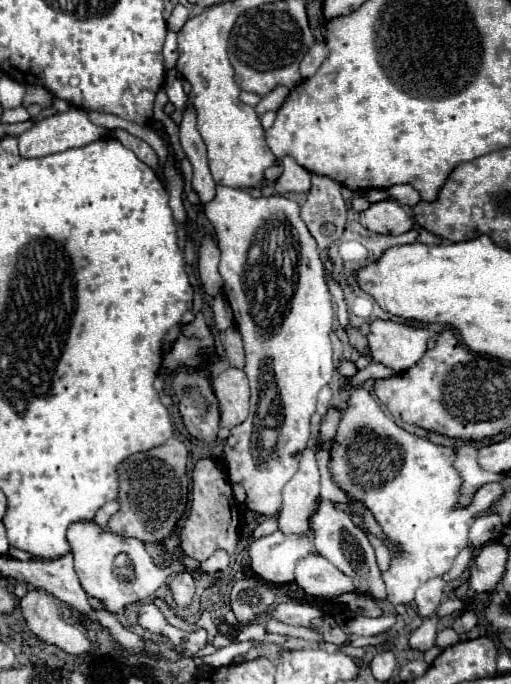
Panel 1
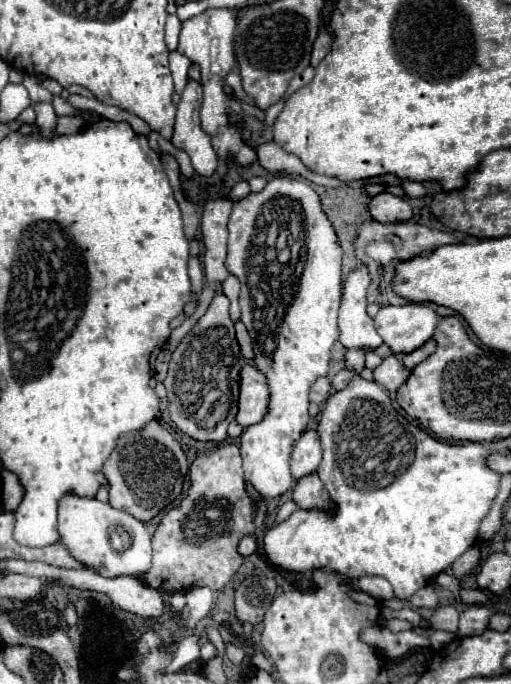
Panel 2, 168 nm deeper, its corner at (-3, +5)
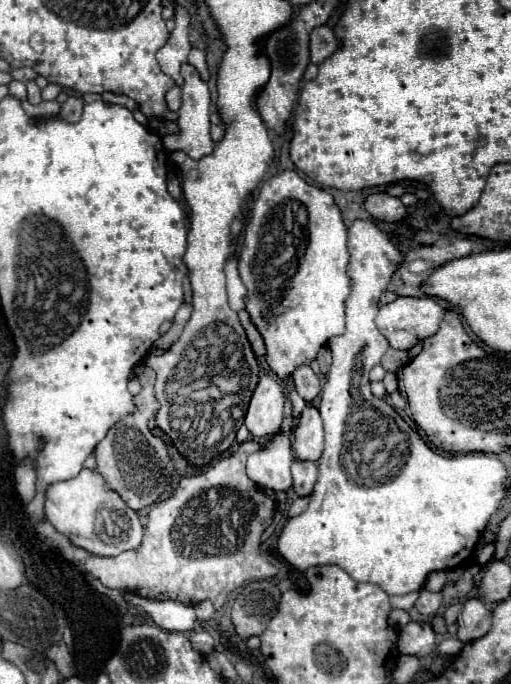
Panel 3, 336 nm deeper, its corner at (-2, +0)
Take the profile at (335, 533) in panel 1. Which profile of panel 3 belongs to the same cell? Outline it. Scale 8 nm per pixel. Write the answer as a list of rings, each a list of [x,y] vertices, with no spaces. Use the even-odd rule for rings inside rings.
[[[293,458],[291,472],[293,472],[293,488],[295,488],[295,492],[299,496],[311,494],[315,482],[317,482],[317,462]]]

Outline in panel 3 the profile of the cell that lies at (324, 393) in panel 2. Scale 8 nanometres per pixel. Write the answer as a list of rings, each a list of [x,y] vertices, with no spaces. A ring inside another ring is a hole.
[[[299,366],[295,368],[293,372],[293,382],[295,382],[295,390],[299,392],[299,396],[303,400],[315,400],[319,390],[321,390],[321,384],[319,384],[319,378],[315,376],[313,368],[311,366]]]

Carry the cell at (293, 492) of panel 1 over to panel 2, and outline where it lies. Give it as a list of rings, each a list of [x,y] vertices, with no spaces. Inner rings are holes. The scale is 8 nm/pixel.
[[[304,431],[298,443],[292,451],[292,477],[302,479],[304,475],[316,473],[318,465],[322,461],[322,449],[320,449],[320,437],[316,431]]]

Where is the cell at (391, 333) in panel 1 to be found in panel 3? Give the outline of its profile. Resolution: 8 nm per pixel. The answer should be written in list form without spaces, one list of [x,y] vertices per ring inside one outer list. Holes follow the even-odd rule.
[[[397,296],[393,302],[379,308],[375,322],[377,322],[377,328],[383,332],[383,336],[389,340],[389,344],[393,348],[409,350],[415,342],[419,342],[427,336],[433,336],[439,330],[443,314],[445,314],[445,308],[439,306],[437,298],[433,298],[433,296],[421,296],[421,298]]]

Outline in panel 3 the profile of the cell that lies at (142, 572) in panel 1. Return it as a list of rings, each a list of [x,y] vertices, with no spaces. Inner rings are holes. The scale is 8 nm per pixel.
[[[83,468],[79,476],[71,480],[47,486],[45,516],[57,532],[65,534],[73,544],[97,556],[117,556],[123,550],[137,548],[143,536],[137,512],[127,508],[115,490],[107,488],[107,480],[97,470],[89,468]]]

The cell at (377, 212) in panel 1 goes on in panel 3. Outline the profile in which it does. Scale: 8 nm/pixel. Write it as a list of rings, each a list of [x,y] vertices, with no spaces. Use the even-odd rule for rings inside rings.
[[[373,192],[365,198],[365,210],[381,222],[399,222],[405,214],[407,208],[403,202],[387,192]]]

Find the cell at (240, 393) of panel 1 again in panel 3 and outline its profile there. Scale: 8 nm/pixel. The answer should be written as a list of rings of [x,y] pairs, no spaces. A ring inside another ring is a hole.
[[[261,376],[249,410],[245,414],[245,426],[255,438],[275,436],[283,424],[285,386],[275,376]]]

